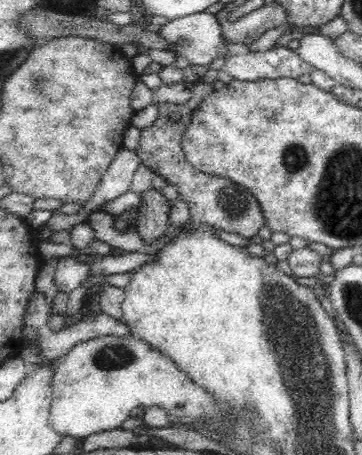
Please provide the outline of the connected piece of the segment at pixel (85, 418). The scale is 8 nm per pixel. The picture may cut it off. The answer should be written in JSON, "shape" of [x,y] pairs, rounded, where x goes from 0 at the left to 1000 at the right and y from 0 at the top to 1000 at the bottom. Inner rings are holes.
{"shape":[[[354,734],[340,741],[323,738],[285,738],[276,743],[262,743],[254,747],[240,747],[238,752],[224,752],[210,760],[199,763],[199,769],[177,785],[169,798],[155,804],[152,813],[144,822],[144,835],[138,835],[138,846],[144,846],[144,879],[138,888],[135,901],[135,934],[157,949],[166,952],[174,960],[180,958],[202,958],[210,965],[238,963],[240,958],[282,949],[282,947],[307,947],[315,943],[326,943],[334,938],[334,932],[359,916],[359,905],[365,905],[373,897],[390,895],[398,899],[420,897],[428,892],[431,897],[459,897],[459,901],[470,901],[481,914],[492,914],[497,919],[497,927],[517,936],[541,919],[541,914],[561,914],[561,919],[580,919],[580,914],[591,914],[597,905],[602,905],[602,897],[597,897],[597,886],[591,886],[591,873],[575,873],[569,864],[564,864],[564,855],[558,851],[547,851],[541,842],[530,842],[530,833],[517,831],[486,804],[467,791],[464,785],[453,785],[448,776],[436,771],[425,771],[425,767],[414,767],[414,758],[409,754],[387,747],[370,745],[365,734]]]}

